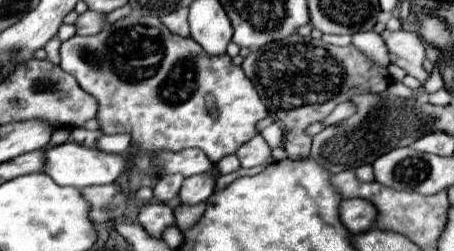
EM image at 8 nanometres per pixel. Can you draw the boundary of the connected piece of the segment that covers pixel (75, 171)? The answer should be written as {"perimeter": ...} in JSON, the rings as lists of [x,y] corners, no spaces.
{"perimeter":[[[65,142],[55,148],[47,148],[47,164],[45,174],[49,174],[59,186],[73,186],[73,188],[85,188],[95,184],[113,184],[127,168],[127,156],[121,154],[109,154],[95,148],[81,146],[77,142]]]}

